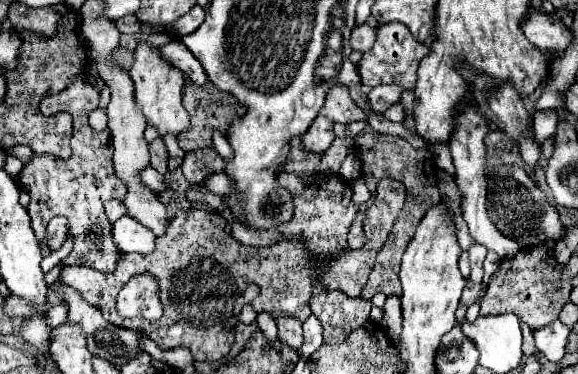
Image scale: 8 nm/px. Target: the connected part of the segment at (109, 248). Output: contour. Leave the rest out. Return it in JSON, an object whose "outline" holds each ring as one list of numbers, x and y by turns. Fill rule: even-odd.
{"outline":[[75,79,61,93,43,97,39,103,39,111,43,115,69,113,73,117,73,139,71,139,73,153,69,159,57,159,51,155,33,155,33,159,23,167,19,181,29,189,31,203,27,213,31,217,35,237,43,253,49,253,49,247,45,245,47,223,53,217,61,215,69,219,67,239,73,239,73,249,65,259,61,259,61,265,63,267,85,265,103,273,113,273,121,257,121,251,113,243,111,233,113,225,105,215,103,199,125,199,127,191,113,171,113,145,109,131,95,133,89,127,87,115,91,113,91,109,97,109,97,105,99,105,99,91,93,89,83,79]]}

